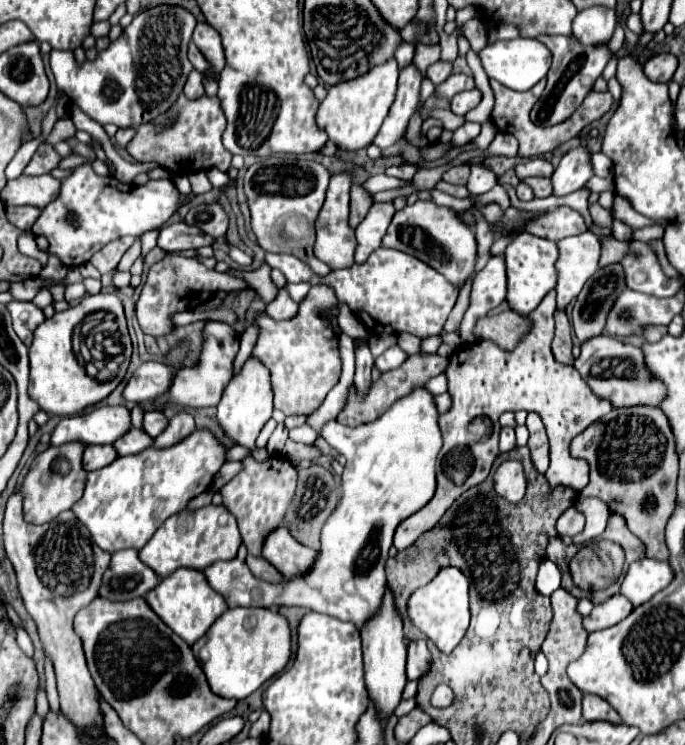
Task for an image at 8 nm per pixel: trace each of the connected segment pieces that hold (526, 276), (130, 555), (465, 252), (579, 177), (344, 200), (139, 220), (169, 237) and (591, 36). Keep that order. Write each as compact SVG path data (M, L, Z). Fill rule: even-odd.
M521 233L517 239L511 239L511 243L505 249L505 263L507 263L507 303L509 307L519 315L529 315L541 299L557 287L557 269L555 263L559 259L557 243Z
M117 551L99 587L99 597L109 601L129 601L143 597L157 585L157 575L139 561L137 551Z
M415 201L415 205L405 205L401 211L397 211L383 237L383 247L391 247L421 259L457 287L461 287L465 279L475 273L477 243L473 229L459 221L457 211L439 207L433 201Z
M579 145L571 149L559 163L559 167L553 173L553 195L569 195L577 189L581 189L589 179L593 177L593 165L591 165L591 151L587 145Z
M337 173L331 177L329 189L327 189L327 199L325 205L321 207L321 213L315 221L317 229L317 241L315 241L315 257L329 265L331 269L345 269L355 263L353 253L357 247L355 231L349 227L349 191L353 185L351 173Z
M81 165L71 177L61 181L61 193L51 201L33 225L35 235L43 233L49 239L49 253L73 269L91 259L101 247L123 235L143 235L161 227L175 211L179 191L171 179L149 181L141 187L117 183L113 177L99 177L91 165Z
M185 221L165 225L161 229L159 239L157 239L157 245L161 249L165 249L167 253L179 253L179 251L197 249L197 254L208 258L213 257L214 252L211 246L205 247L205 245L213 245L213 243L215 243L215 239L211 235L205 235L199 227L187 225Z
M587 7L573 19L573 35L583 45L597 45L609 41L615 29L615 9Z

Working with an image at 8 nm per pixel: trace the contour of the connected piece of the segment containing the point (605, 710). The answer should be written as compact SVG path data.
M583 695L583 719L585 721L609 721L621 723L619 713L601 697L597 695Z

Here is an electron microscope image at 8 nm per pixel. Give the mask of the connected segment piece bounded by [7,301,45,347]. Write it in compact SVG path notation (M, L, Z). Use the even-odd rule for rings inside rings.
M11 301L7 305L11 317L13 317L13 327L19 339L29 347L33 339L33 331L43 323L43 311L35 307L33 303L21 303L21 301Z

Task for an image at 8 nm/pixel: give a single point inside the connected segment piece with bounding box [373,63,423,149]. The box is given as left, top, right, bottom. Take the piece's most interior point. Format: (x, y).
(407, 99)

